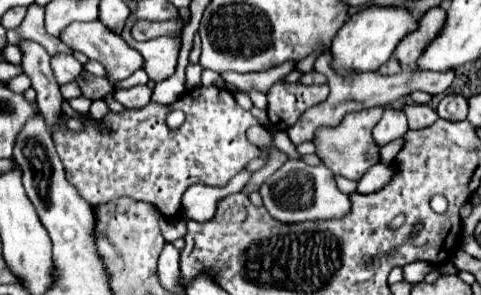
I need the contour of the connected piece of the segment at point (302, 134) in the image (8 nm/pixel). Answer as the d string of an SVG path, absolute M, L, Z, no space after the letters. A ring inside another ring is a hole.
M325 52L315 62L315 70L327 76L331 94L329 94L325 101L305 111L305 114L303 114L303 128L289 128L287 130L287 134L289 134L289 138L291 138L293 144L301 144L301 142L313 140L315 128L339 124L339 120L343 120L343 116L349 114L349 112L357 112L357 110L373 108L373 106L387 106L387 104L395 102L401 96L409 96L415 90L427 92L431 96L443 94L451 86L453 78L455 78L453 70L445 70L445 72L431 72L431 70L413 72L413 70L403 70L401 74L395 74L395 76L381 76L377 72L353 72L353 74L347 74L347 76L341 76L339 72L335 72L331 68L331 58L333 56L329 52Z

